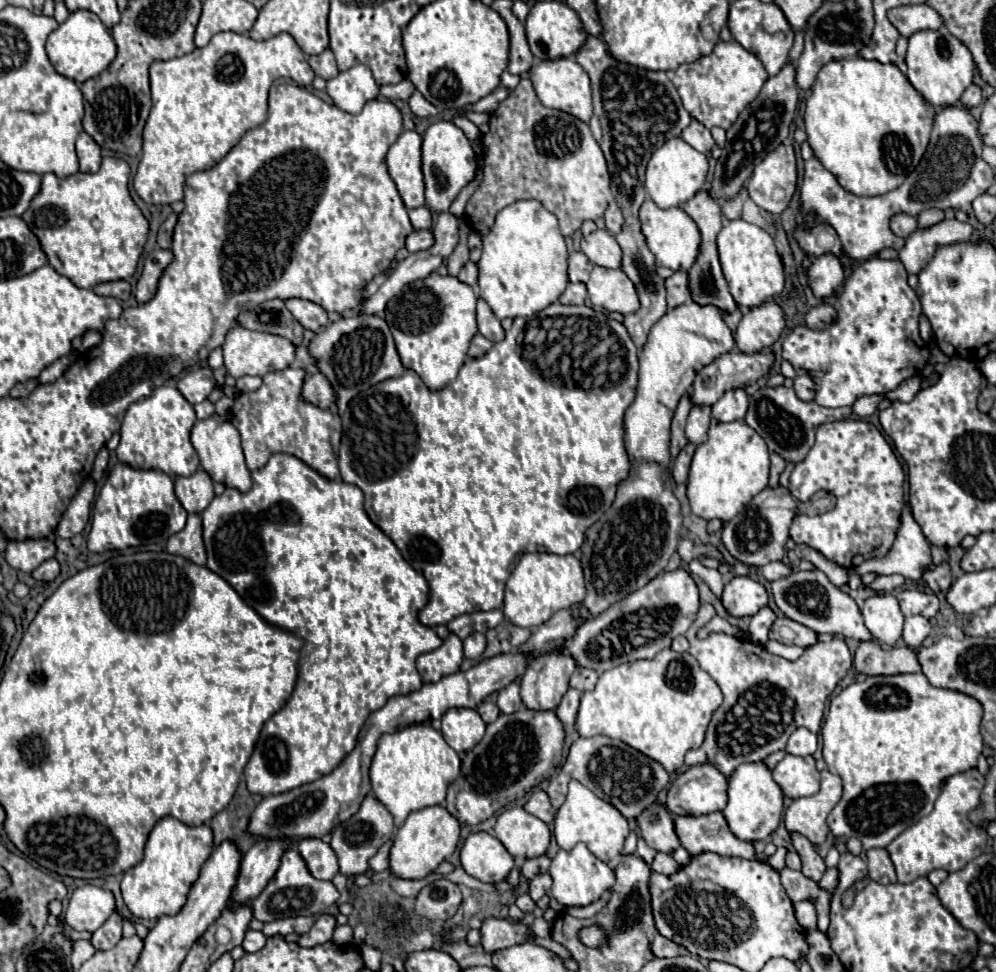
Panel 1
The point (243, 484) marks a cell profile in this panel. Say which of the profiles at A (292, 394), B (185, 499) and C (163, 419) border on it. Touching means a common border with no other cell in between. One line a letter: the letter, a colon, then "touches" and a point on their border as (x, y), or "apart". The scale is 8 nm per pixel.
A: touches (240, 443)
B: touches (208, 474)
C: touches (192, 445)

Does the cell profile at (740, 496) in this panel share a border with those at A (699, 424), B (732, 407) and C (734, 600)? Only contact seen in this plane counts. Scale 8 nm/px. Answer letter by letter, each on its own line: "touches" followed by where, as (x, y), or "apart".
A: touches (706, 434)
B: touches (728, 421)
C: apart

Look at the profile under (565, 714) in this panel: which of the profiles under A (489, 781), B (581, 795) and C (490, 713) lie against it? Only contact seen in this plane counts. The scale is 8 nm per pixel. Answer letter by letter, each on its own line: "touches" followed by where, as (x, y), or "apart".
A: touches (561, 722)
B: apart
C: apart

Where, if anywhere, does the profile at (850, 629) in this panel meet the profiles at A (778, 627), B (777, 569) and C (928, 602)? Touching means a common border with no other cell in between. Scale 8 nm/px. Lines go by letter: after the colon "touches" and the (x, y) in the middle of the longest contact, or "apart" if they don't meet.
A: touches (801, 623)
B: touches (784, 577)
C: apart

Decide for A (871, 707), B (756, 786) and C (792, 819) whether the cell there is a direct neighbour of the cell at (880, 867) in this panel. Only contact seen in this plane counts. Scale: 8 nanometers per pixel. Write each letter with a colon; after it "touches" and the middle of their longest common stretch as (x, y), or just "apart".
A: touches (875, 847)
B: apart
C: apart

